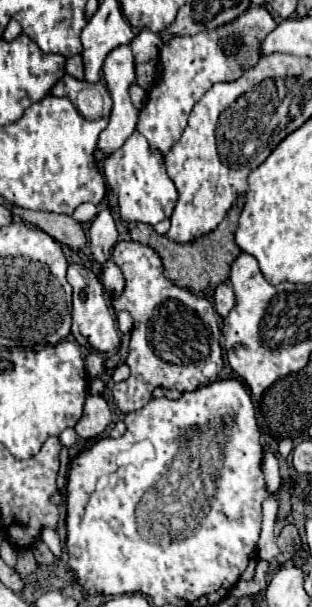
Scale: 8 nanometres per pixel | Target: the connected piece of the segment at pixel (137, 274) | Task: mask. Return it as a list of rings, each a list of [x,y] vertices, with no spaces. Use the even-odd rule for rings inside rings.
[[[118,241],[112,249],[112,261],[116,261],[126,279],[122,293],[118,297],[110,297],[112,309],[126,309],[134,319],[126,359],[130,377],[116,383],[112,389],[118,409],[122,413],[130,413],[144,407],[152,399],[152,391],[156,387],[176,387],[186,393],[216,381],[224,361],[220,347],[220,317],[214,305],[206,297],[198,297],[188,289],[172,285],[162,273],[158,253],[142,243]]]

